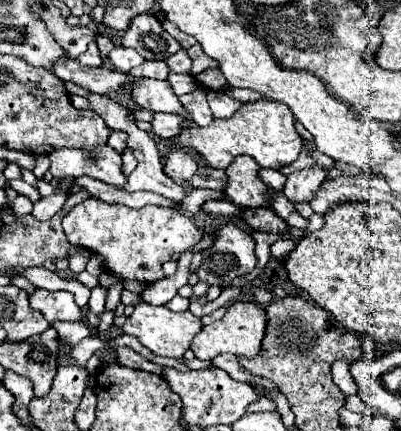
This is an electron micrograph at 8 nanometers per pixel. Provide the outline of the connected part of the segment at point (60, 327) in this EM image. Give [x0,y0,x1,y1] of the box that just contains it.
[51,322,89,344]

